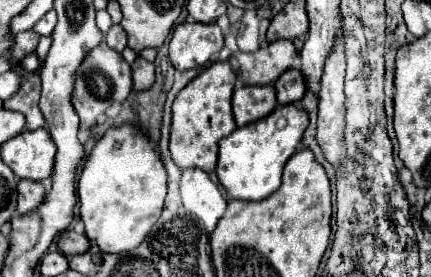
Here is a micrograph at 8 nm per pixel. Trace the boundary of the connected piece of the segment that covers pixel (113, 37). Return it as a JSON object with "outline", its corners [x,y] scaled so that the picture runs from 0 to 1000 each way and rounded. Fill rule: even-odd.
{"outline":[[[276,87],[271,94],[258,94],[258,108],[248,116],[248,159],[258,173],[267,173],[271,188],[281,188],[295,166],[295,123],[285,116],[285,101]]]}

